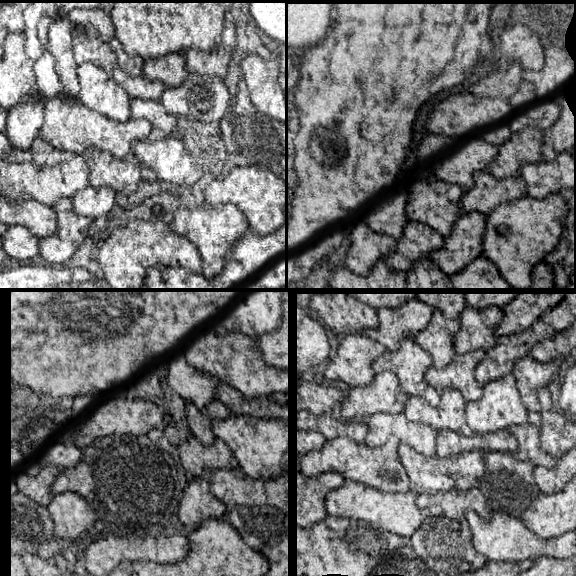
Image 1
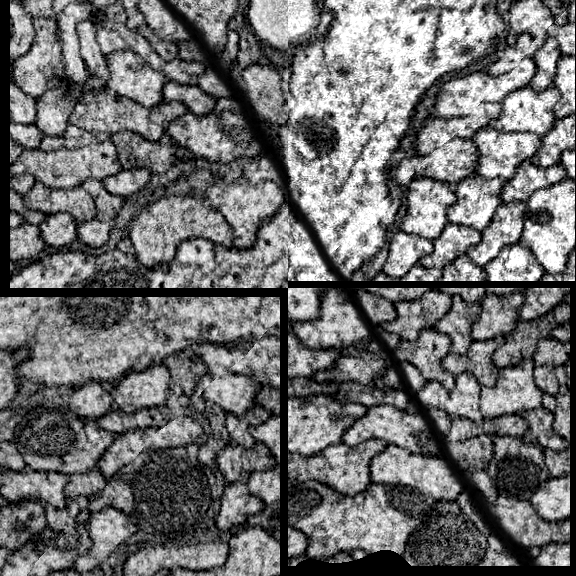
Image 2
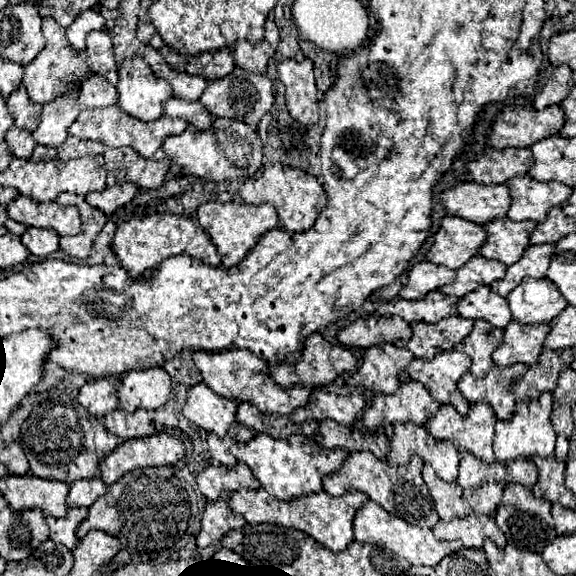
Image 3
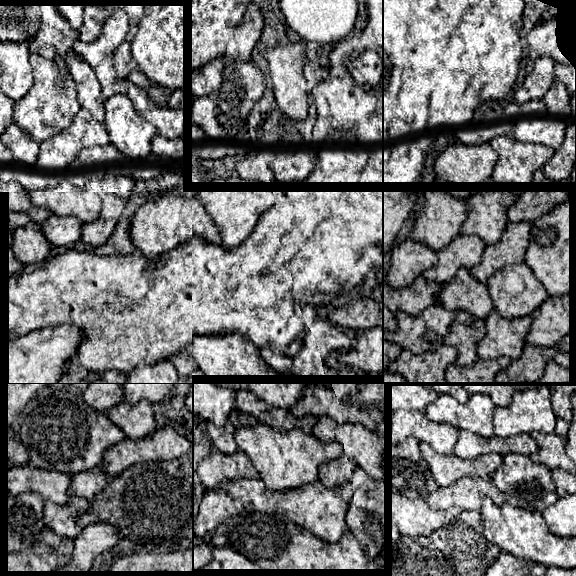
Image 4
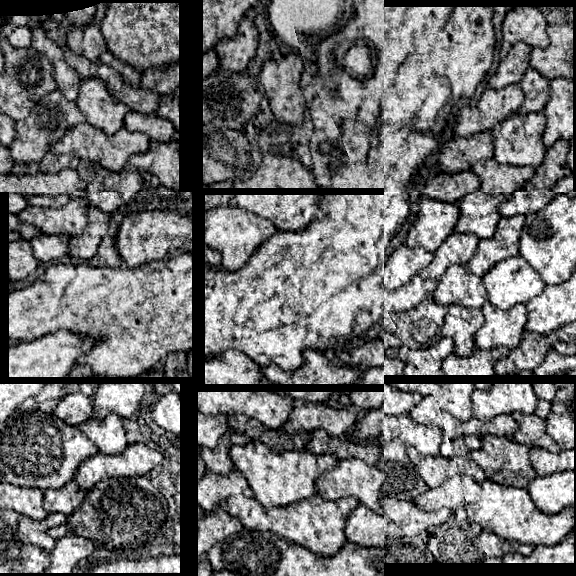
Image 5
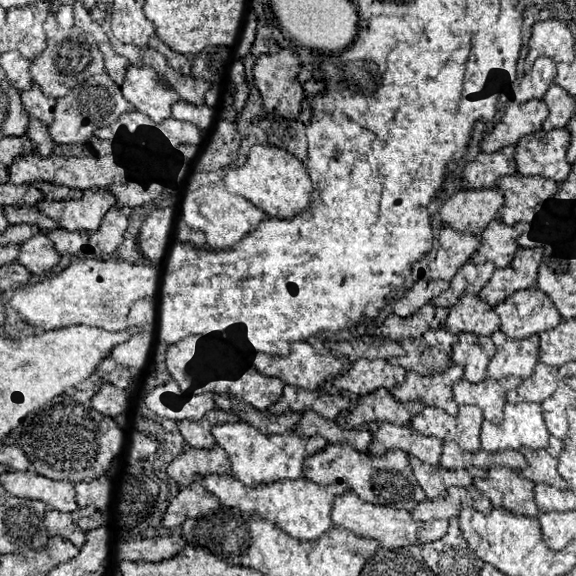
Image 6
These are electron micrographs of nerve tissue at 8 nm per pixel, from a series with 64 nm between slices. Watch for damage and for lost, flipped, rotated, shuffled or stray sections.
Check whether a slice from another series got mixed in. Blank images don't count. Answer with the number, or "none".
none

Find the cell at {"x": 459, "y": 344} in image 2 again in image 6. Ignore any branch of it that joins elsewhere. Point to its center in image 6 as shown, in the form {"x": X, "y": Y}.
{"x": 474, "y": 352}

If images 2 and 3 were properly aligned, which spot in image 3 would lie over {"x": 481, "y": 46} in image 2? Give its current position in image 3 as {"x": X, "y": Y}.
{"x": 521, "y": 74}

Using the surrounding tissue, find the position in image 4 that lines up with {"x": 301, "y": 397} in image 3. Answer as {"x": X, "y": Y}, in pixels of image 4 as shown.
{"x": 305, "y": 395}

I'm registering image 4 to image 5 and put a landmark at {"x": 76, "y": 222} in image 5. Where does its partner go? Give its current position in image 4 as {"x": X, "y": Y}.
{"x": 92, "y": 205}

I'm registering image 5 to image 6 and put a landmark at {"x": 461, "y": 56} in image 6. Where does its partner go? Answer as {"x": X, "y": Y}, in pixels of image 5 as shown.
{"x": 439, "y": 45}

